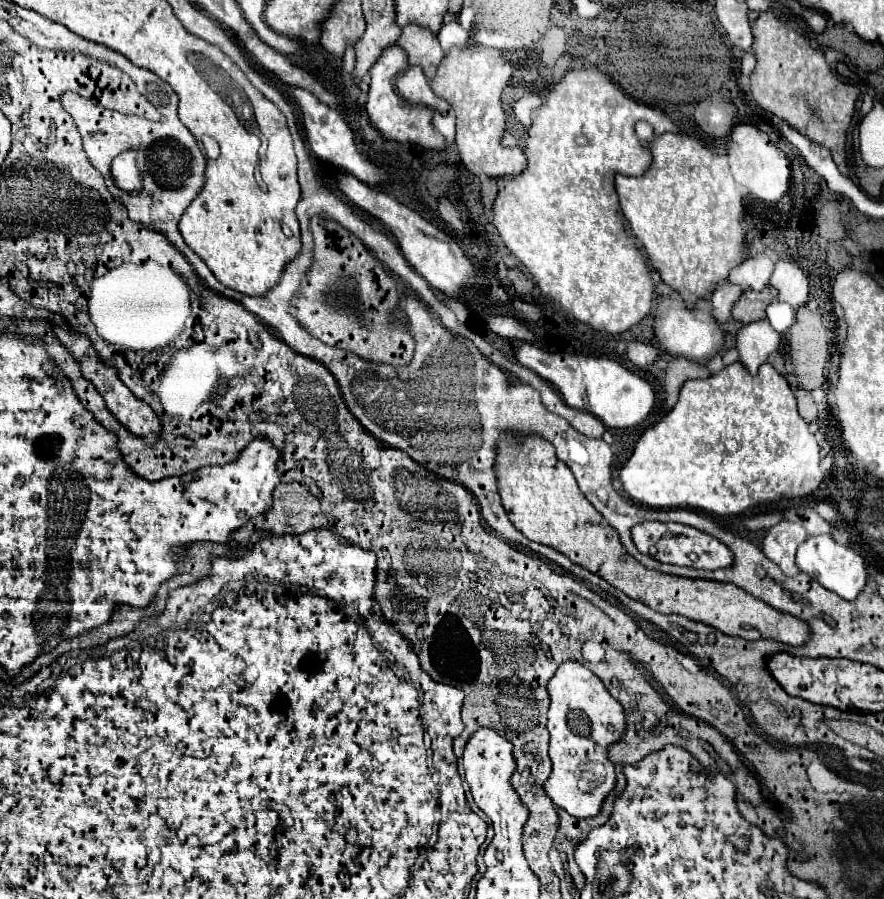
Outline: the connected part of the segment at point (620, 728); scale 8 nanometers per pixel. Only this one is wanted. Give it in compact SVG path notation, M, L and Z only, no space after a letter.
M578 661L558 665L554 677L546 683L550 695L548 731L552 773L544 783L546 795L556 807L566 809L574 817L594 817L604 797L614 789L614 765L608 761L608 745L624 733L624 709L606 691L604 683Z

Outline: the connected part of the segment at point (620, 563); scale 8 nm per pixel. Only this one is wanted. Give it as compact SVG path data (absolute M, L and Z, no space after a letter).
M502 431L496 441L494 473L502 507L522 535L564 553L570 561L604 577L612 587L646 603L650 609L656 609L658 613L678 613L746 641L774 639L792 647L808 643L810 627L806 621L768 607L764 601L744 593L744 589L732 583L686 579L640 565L626 553L620 537L614 537L618 535L616 529L612 529L612 525L608 525L608 521L582 495L572 471L558 461L554 447L544 437Z

